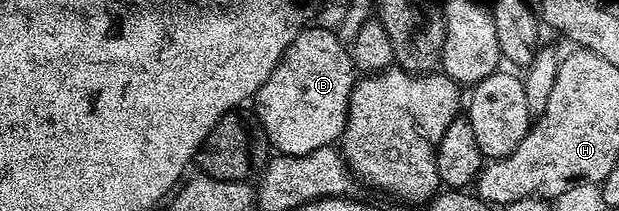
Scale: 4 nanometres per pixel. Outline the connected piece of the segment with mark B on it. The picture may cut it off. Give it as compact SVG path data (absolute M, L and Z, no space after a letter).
M308 26L295 40L289 45L289 49L281 57L281 61L273 69L273 73L269 73L269 77L265 81L265 85L261 85L261 89L253 96L253 110L255 115L261 121L261 125L267 134L267 142L280 155L304 155L305 153L313 153L313 149L321 149L322 147L330 147L338 144L343 138L343 131L347 128L347 110L349 109L349 97L351 90L355 87L357 72L355 64L351 62L350 50L337 37L338 34L334 30L327 30L317 26Z

